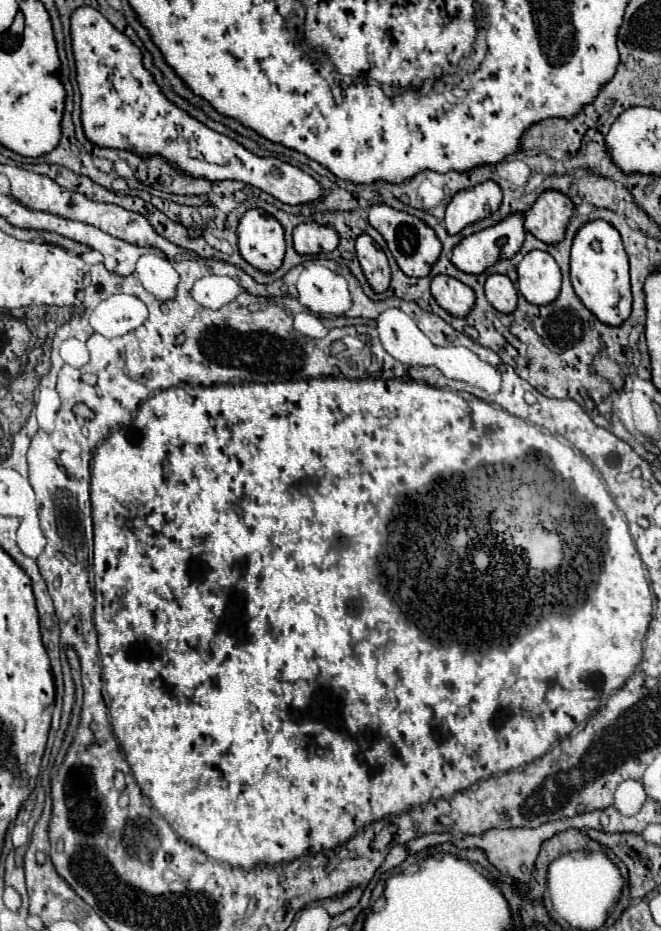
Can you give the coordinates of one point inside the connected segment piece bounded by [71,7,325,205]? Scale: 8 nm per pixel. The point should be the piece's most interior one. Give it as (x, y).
(121, 107)

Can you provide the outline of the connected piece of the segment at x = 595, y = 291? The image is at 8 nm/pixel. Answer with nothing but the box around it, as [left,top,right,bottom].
[571,221,631,327]

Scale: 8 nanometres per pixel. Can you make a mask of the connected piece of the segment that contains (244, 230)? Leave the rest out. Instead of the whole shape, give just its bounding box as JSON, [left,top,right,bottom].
[239,209,285,273]

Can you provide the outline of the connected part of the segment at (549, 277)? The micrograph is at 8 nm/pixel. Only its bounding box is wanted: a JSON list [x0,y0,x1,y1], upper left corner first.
[519,251,561,305]

